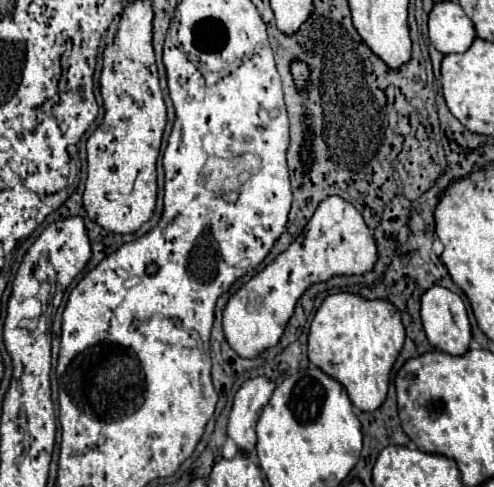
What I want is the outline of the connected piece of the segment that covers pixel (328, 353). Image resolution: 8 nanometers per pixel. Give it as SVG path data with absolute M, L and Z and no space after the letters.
M350 292L326 296L316 310L308 334L308 358L346 386L350 400L364 412L376 410L388 392L388 374L404 344L400 310L388 300L366 300Z

